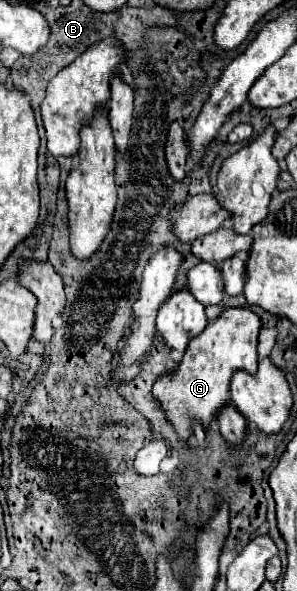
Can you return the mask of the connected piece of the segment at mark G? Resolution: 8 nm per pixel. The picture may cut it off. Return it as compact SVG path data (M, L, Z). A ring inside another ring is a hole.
M232 307L226 309L218 319L210 321L206 329L192 339L188 345L182 361L172 371L164 371L154 387L152 395L164 411L164 417L170 421L178 439L186 443L192 433L194 425L198 423L204 431L212 421L218 421L222 439L230 445L240 449L246 437L246 421L238 411L234 411L230 403L230 379L234 371L248 371L256 373L258 357L256 357L256 343L258 331L262 329L262 319L246 309L246 307Z

